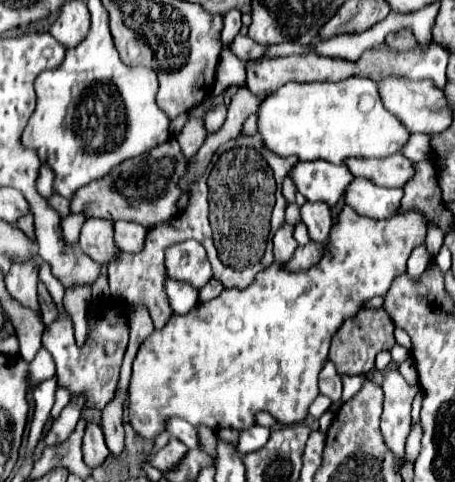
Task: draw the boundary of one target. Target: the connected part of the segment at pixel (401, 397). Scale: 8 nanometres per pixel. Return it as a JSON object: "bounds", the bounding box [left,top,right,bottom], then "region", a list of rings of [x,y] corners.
{"bounds":[380,369,418,459],"region":[[[390,369],[384,375],[384,413],[380,431],[386,447],[392,451],[396,459],[404,457],[404,443],[410,433],[410,405],[418,393],[418,387],[406,383],[406,379]]]}

